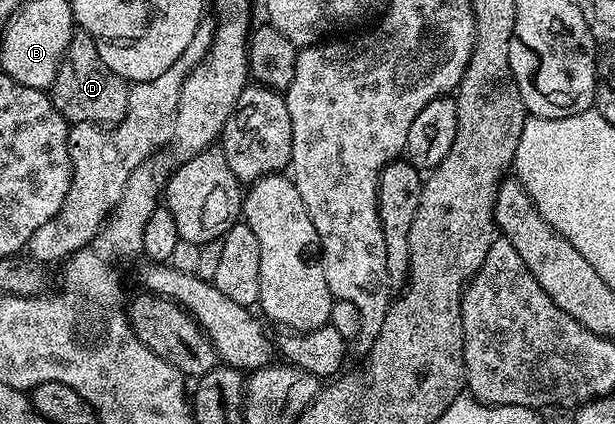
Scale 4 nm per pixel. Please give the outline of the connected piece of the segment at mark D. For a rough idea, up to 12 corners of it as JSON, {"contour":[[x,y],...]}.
{"contour":[[74,30],[50,101],[71,125],[115,125],[130,84]]}

